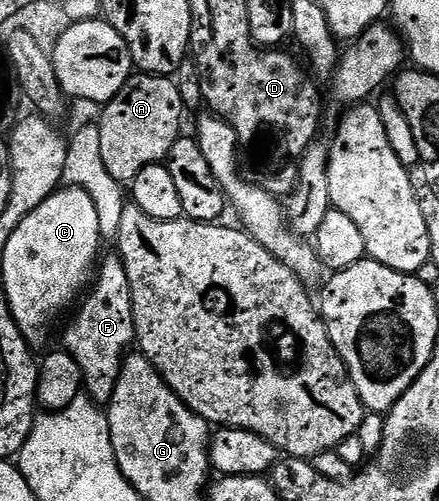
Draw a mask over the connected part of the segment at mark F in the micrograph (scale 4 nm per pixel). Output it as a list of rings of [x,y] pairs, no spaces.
[[[112,257],[105,263],[100,263],[102,266],[97,274],[97,283],[94,284],[89,299],[76,307],[77,315],[70,320],[63,342],[63,349],[79,366],[84,393],[98,404],[108,403],[115,380],[121,371],[121,363],[130,349],[128,346],[132,347],[135,342],[133,301],[125,266],[120,257]]]

